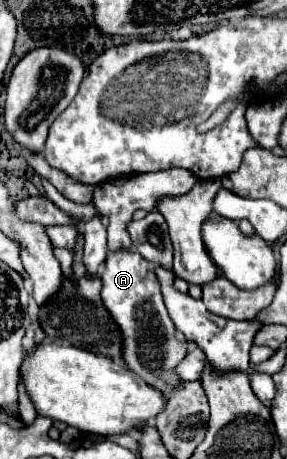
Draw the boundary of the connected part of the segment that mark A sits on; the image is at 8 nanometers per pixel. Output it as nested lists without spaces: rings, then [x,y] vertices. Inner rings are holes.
[[[119,249],[107,255],[99,275],[103,279],[101,299],[123,333],[125,365],[131,371],[137,371],[137,375],[141,375],[151,387],[157,387],[165,397],[169,397],[171,391],[181,385],[175,375],[175,367],[187,355],[187,343],[177,337],[173,321],[167,315],[153,263],[141,259],[137,251]]]

